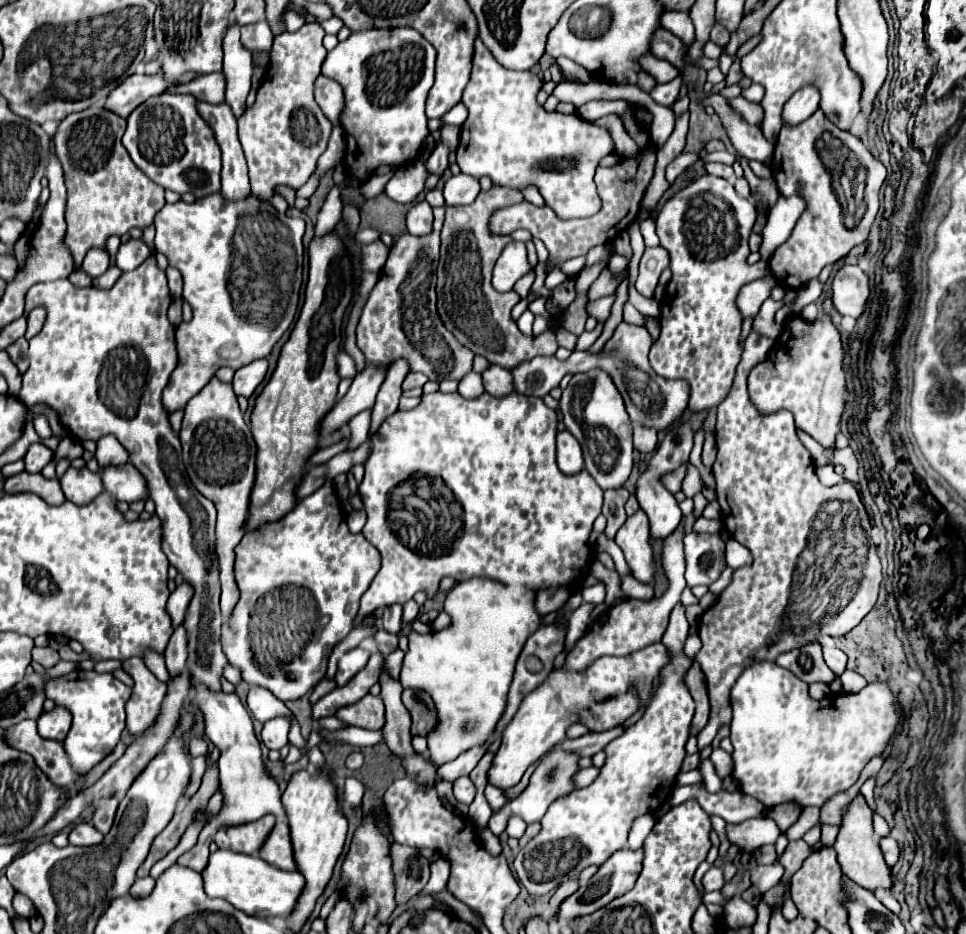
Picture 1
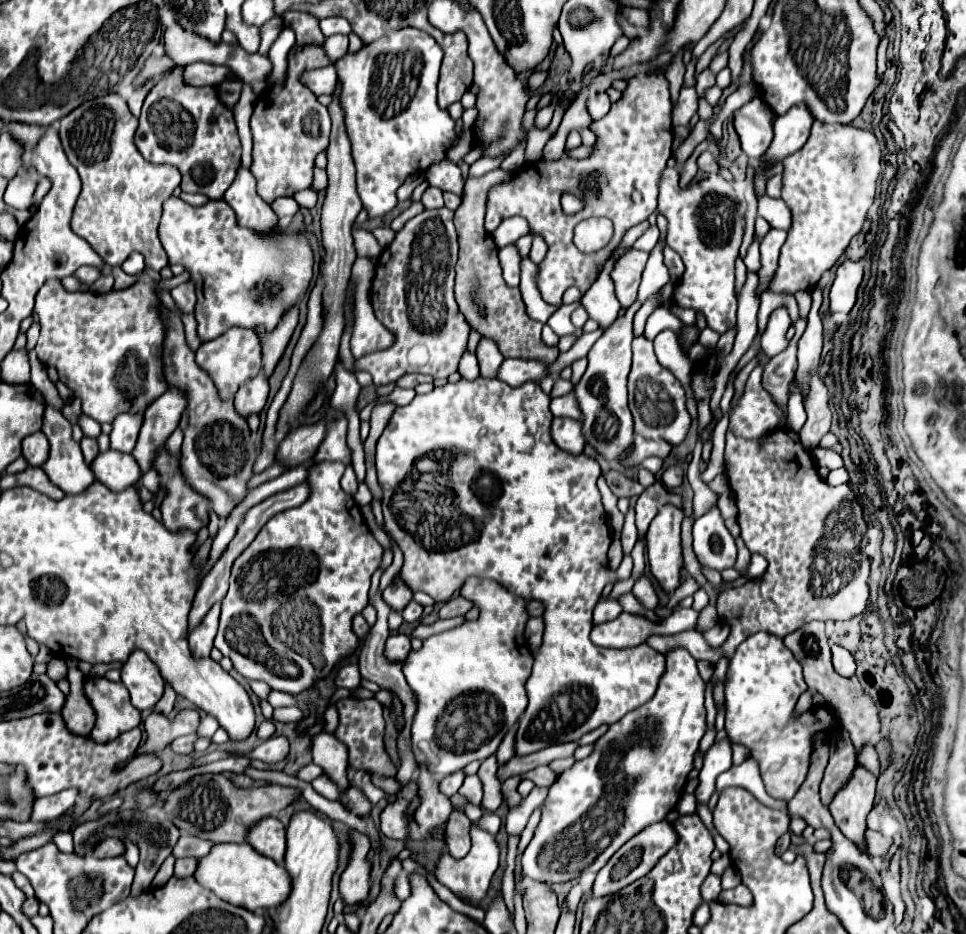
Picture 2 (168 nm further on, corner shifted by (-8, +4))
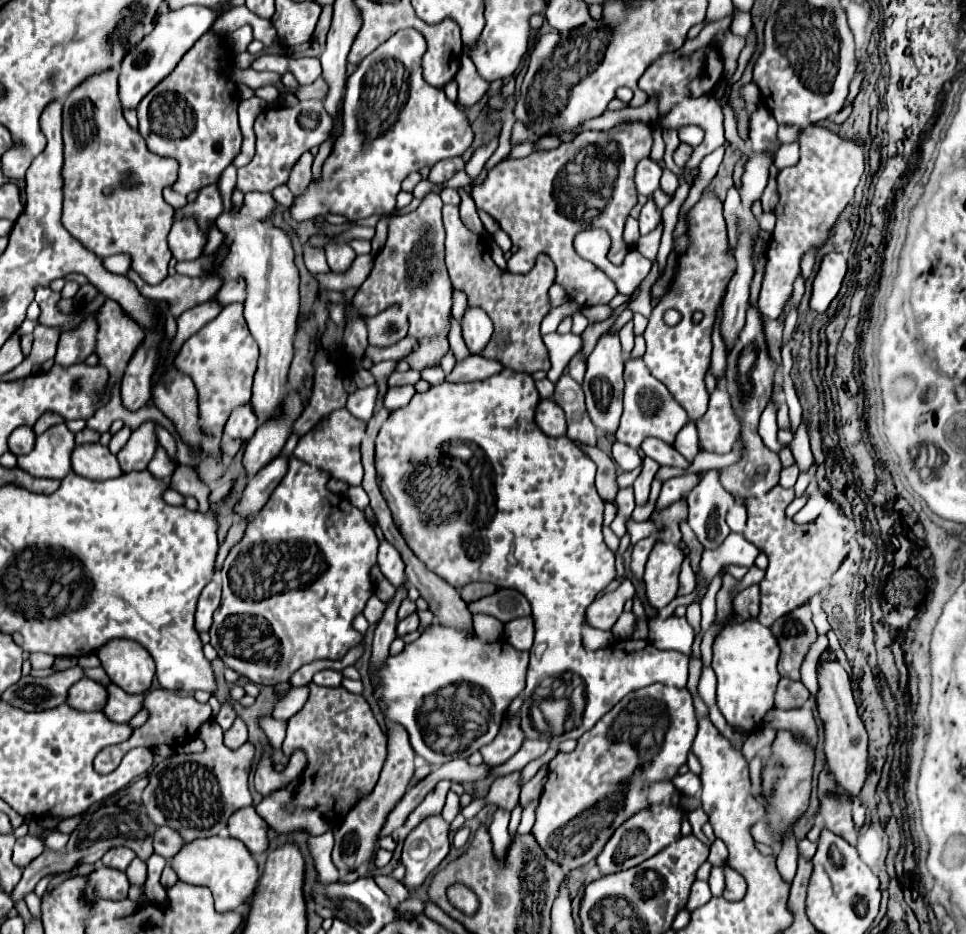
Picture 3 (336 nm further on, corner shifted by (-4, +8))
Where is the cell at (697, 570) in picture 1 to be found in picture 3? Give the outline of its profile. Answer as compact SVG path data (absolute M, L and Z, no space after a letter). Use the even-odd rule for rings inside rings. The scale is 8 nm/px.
M719 471L705 473L701 483L689 493L689 525L705 549L715 549L731 533L725 515L737 499L723 489Z

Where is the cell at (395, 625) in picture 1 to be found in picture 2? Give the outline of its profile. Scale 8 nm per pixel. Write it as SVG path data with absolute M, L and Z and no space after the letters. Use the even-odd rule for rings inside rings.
M393 581L385 591L383 591L383 599L385 603L391 607L391 611L403 611L405 605L413 599L413 593L409 589L405 589L405 585L401 585L401 581Z

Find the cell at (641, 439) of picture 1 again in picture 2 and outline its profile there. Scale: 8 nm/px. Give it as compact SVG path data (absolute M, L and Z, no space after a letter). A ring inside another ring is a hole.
M637 435L635 443L633 443L633 449L623 459L623 463L625 465L639 465L645 457L657 455L657 457L665 459L669 453L671 453L671 445L667 441L663 441L663 439L645 439L643 435Z

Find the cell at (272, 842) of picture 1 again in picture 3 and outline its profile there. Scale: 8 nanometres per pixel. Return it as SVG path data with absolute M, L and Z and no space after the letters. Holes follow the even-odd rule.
M253 807L239 809L229 817L229 835L239 839L251 853L265 853L267 849L267 823L257 815Z

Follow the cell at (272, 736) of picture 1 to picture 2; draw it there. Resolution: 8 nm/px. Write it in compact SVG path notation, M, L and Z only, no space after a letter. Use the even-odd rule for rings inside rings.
M271 737L265 743L261 743L257 749L253 749L251 757L259 759L263 763L277 763L285 759L289 753L289 739L287 737Z

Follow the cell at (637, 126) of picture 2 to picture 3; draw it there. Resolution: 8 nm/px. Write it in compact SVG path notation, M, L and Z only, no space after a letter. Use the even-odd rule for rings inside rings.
M637 121L609 131L583 131L575 141L561 143L557 149L495 165L483 185L473 185L473 199L479 209L489 213L509 233L513 245L521 247L507 261L507 269L511 273L527 273L533 269L537 255L547 253L557 267L555 283L565 287L571 301L579 307L609 303L617 295L615 283L593 263L577 255L573 239L587 227L603 227L609 231L613 243L609 253L611 263L623 263L631 251L623 241L623 227L637 203L633 185L635 165L643 157L649 157L651 145L649 125Z

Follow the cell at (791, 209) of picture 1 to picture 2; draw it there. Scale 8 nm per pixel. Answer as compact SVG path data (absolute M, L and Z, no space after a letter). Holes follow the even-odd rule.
M761 193L757 199L759 199L759 215L763 219L767 219L771 227L783 229L783 231L787 231L791 227L791 211L785 205L785 201L767 197L765 193Z

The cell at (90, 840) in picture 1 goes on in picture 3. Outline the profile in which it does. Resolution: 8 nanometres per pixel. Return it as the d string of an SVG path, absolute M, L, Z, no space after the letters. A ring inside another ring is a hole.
M111 849L109 853L105 853L105 857L101 859L101 863L105 867L113 867L113 869L119 869L119 871L127 871L129 863L135 859L137 855L131 851L131 849Z

